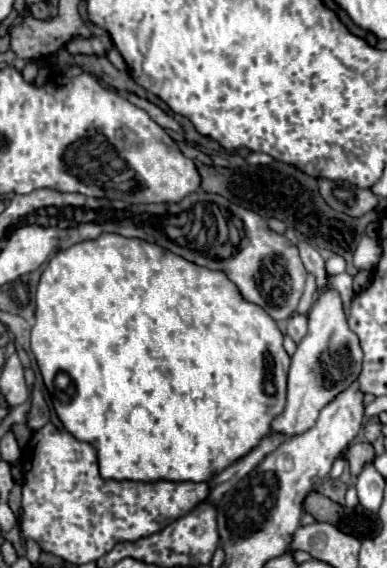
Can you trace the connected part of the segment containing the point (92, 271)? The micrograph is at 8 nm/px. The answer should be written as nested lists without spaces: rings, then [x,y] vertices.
[[[102,234],[96,240],[74,244],[60,250],[46,266],[36,292],[36,324],[30,334],[32,354],[36,356],[52,406],[64,428],[80,442],[88,442],[98,452],[100,476],[106,480],[134,482],[208,482],[218,470],[238,462],[270,432],[270,422],[282,414],[286,406],[286,376],[290,356],[282,346],[278,324],[256,304],[248,302],[234,282],[218,270],[194,266],[160,246],[138,238],[122,238],[118,234]]]

